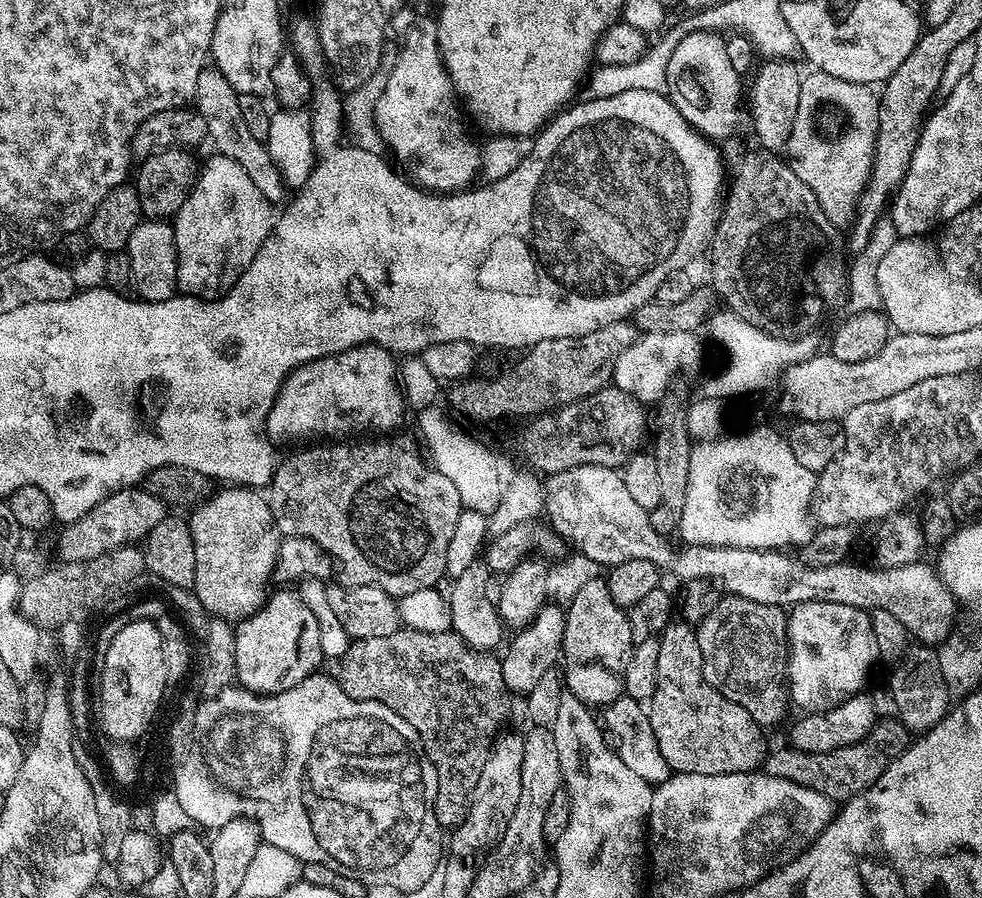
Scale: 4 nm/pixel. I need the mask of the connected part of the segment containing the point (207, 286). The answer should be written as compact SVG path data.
M219 154L205 162L193 179L182 206L176 211L172 233L176 236L176 287L185 296L214 300L236 285L238 278L254 262L264 239L272 233L274 208L254 186L246 170L230 158Z

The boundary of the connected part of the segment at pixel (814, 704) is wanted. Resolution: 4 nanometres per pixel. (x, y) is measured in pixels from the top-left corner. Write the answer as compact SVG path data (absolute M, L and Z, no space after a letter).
M815 600L797 604L788 616L788 640L786 636L786 684L790 689L790 700L808 712L823 712L830 702L839 702L847 696L855 696L865 691L864 683L881 655L880 647L872 633L872 621L867 611L844 606L838 602Z

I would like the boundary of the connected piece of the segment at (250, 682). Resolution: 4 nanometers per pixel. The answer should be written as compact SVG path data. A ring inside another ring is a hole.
M273 591L263 606L235 625L235 679L251 692L275 694L298 686L325 659L318 638L318 621L295 591Z

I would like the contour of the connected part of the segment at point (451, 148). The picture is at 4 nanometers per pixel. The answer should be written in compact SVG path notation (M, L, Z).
M417 19L413 28L402 37L402 43L404 45L401 46L388 77L383 77L380 97L376 99L376 129L383 143L393 148L398 159L406 157L412 163L411 175L425 189L458 190L467 187L479 172L481 175L482 152L480 156L479 146L472 141L472 136L464 125L461 105L452 89L444 59L440 57L435 23L431 19Z

